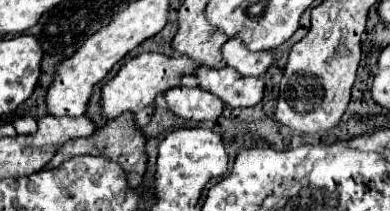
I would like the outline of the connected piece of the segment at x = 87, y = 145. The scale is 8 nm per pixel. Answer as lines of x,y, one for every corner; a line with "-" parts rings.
123,113
117,119
107,121
107,125
103,125
101,129
97,129
91,137
85,139
73,139
67,141
63,147
59,147
59,151
55,153
55,157
45,165
45,169
55,169
61,163
77,157
77,155
99,155
99,157
107,157
115,163
119,163
127,175
127,183
129,187
137,187
141,183
141,177
145,173
147,167
147,155
145,155
145,137
141,135
141,131
135,127
133,123
133,115
131,113

